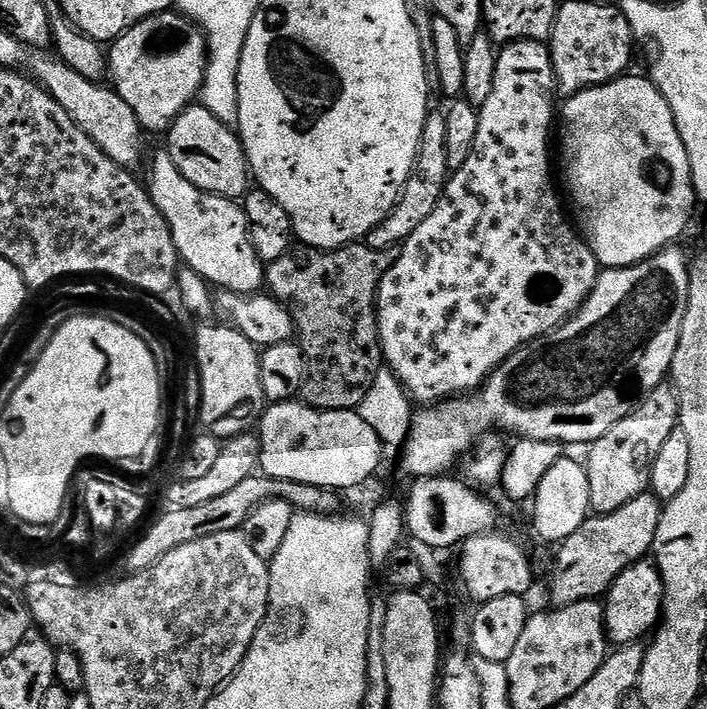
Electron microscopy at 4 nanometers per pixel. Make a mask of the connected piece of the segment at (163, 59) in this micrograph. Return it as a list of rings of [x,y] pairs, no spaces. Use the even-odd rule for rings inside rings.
[[[169,10],[140,20],[116,37],[111,48],[110,80],[116,93],[126,98],[126,106],[134,110],[145,133],[167,133],[185,108],[199,97],[204,84],[208,65],[208,42],[204,33],[187,16]]]

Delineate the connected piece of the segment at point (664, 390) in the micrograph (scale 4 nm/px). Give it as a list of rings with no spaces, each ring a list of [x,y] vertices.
[[[671,386],[655,388],[634,411],[622,422],[610,426],[602,438],[587,449],[590,480],[590,508],[595,515],[609,516],[614,510],[622,510],[626,502],[634,502],[643,492],[649,491],[652,483],[654,458],[662,450],[666,438],[674,434],[680,422],[676,389]]]

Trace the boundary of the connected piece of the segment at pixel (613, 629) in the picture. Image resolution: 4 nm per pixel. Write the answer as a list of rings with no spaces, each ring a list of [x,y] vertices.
[[[645,558],[634,562],[610,586],[603,597],[604,630],[613,645],[638,644],[659,625],[664,611],[664,583],[660,571],[651,559]]]

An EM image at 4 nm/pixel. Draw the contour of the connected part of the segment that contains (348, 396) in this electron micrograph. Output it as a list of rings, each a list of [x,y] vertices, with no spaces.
[[[357,242],[355,244],[347,244],[344,248],[330,249],[294,246],[286,254],[282,254],[282,258],[278,258],[274,263],[267,265],[267,291],[292,316],[295,331],[298,333],[298,343],[304,349],[304,358],[307,361],[306,375],[304,377],[304,385],[300,388],[299,399],[307,404],[308,407],[317,408],[323,412],[351,412],[359,409],[362,398],[366,398],[366,394],[370,394],[370,386],[374,386],[374,378],[378,378],[378,374],[384,364],[384,351],[380,349],[380,327],[376,321],[376,295],[382,278],[388,272],[389,263],[390,256],[388,252],[379,252],[368,247],[367,243]]]

